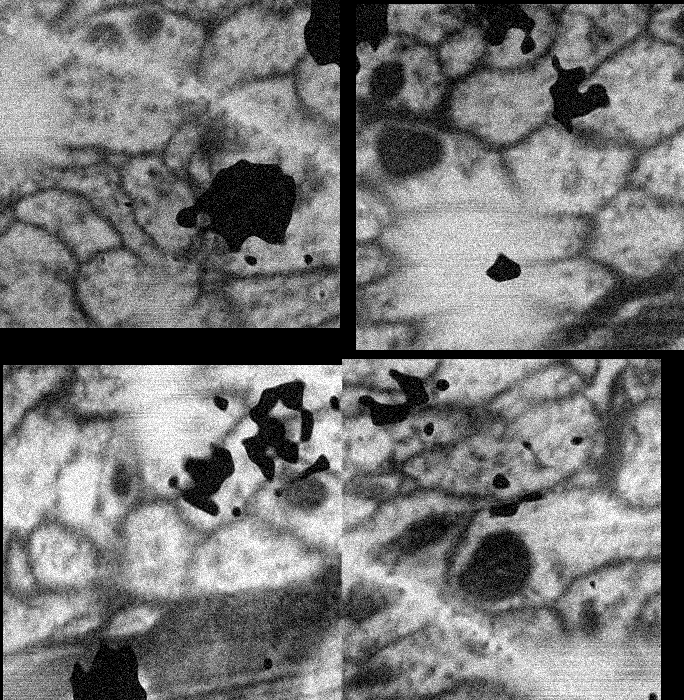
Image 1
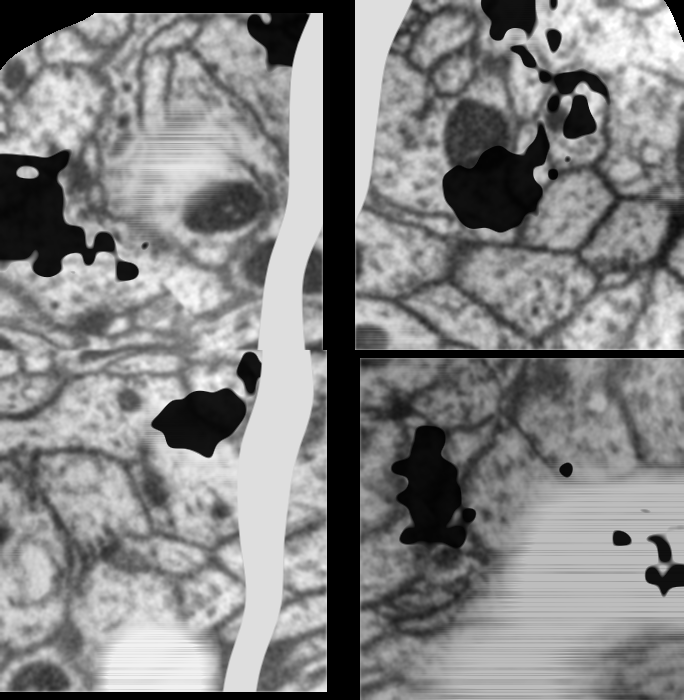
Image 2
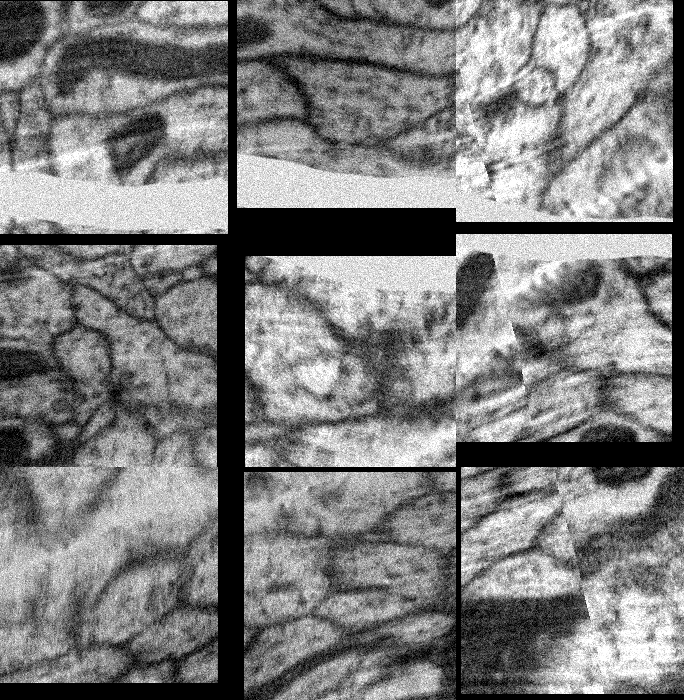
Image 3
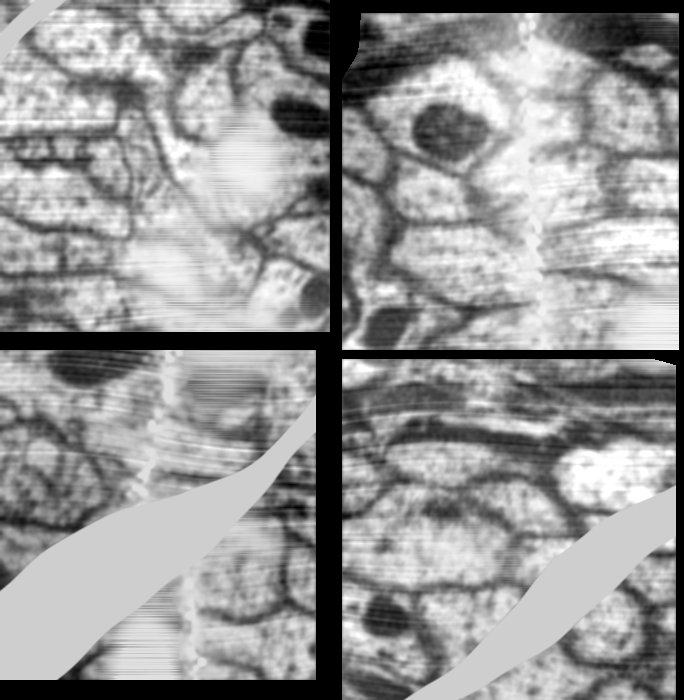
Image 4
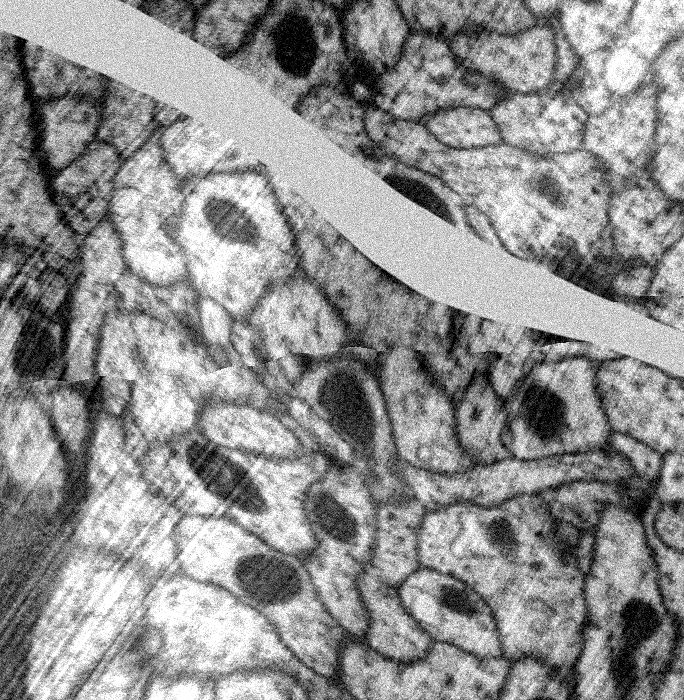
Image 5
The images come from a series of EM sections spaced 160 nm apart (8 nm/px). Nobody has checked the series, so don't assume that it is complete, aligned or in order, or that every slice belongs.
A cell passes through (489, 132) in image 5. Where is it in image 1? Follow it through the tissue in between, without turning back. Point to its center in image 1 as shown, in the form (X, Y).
(113, 289)

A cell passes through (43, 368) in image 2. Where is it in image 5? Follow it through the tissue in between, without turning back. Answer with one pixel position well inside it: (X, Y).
(448, 611)

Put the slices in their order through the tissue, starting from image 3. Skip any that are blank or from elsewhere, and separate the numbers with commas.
3, 4, 1, 5, 2

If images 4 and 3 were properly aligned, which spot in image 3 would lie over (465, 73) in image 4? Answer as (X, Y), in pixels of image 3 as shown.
(625, 518)

